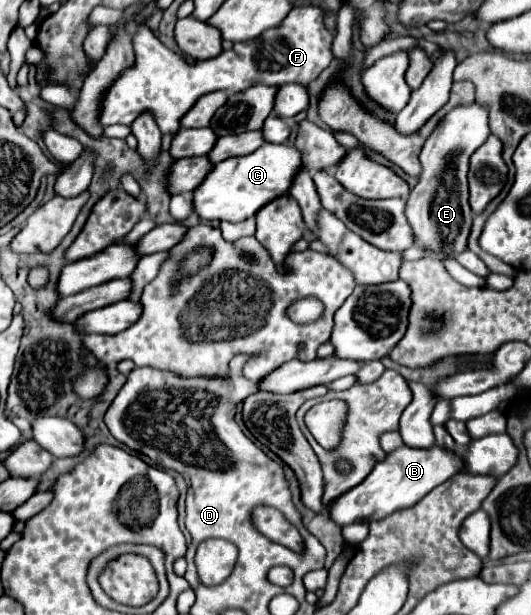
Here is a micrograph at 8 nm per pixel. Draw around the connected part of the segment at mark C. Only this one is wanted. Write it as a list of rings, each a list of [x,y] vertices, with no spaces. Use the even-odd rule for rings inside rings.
[[[263,144],[247,156],[227,158],[213,166],[207,178],[191,192],[193,210],[203,220],[243,222],[253,216],[261,206],[285,194],[291,186],[293,174],[301,168],[301,154],[285,144]]]

